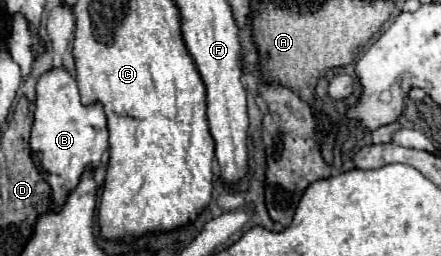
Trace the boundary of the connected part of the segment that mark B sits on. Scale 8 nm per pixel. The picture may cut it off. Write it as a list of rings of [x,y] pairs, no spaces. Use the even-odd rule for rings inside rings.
[[[52,67],[38,79],[30,149],[40,157],[48,175],[46,181],[52,187],[52,207],[60,207],[66,201],[66,195],[78,185],[84,167],[88,163],[98,167],[104,151],[108,149],[108,129],[102,105],[84,105],[80,101],[76,79],[66,67]]]

